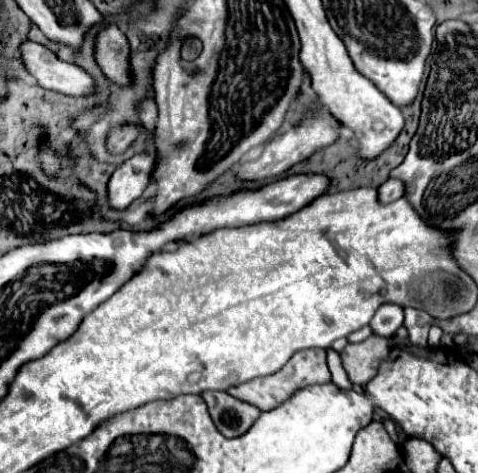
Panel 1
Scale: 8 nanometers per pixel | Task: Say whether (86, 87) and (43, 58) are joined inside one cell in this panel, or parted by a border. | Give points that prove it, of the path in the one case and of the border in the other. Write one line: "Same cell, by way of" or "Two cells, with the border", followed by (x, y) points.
Same cell, by way of (62, 70)

